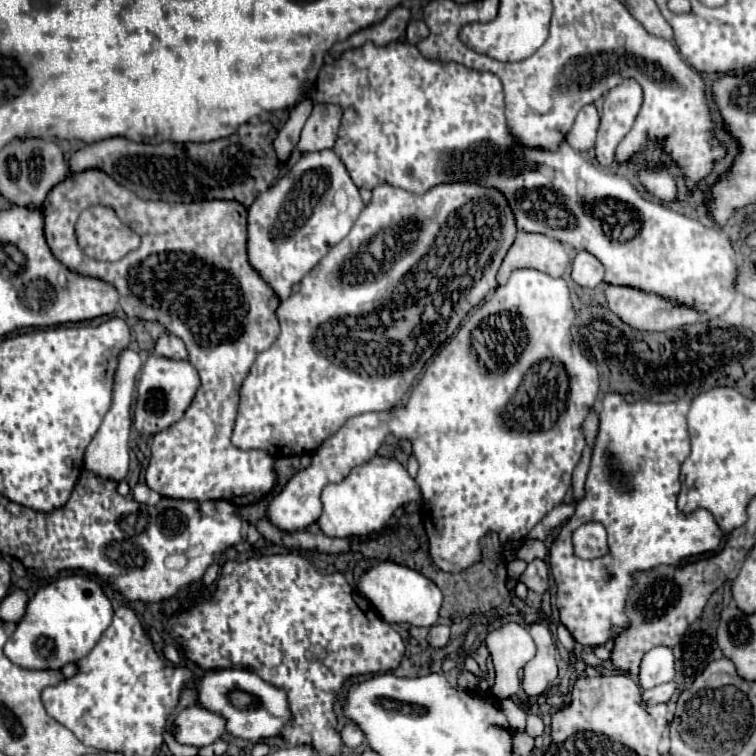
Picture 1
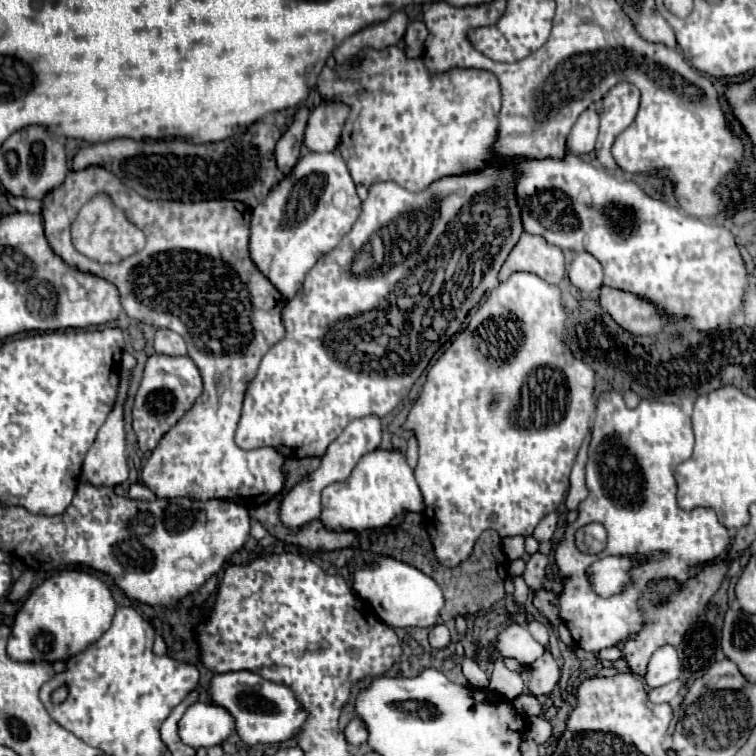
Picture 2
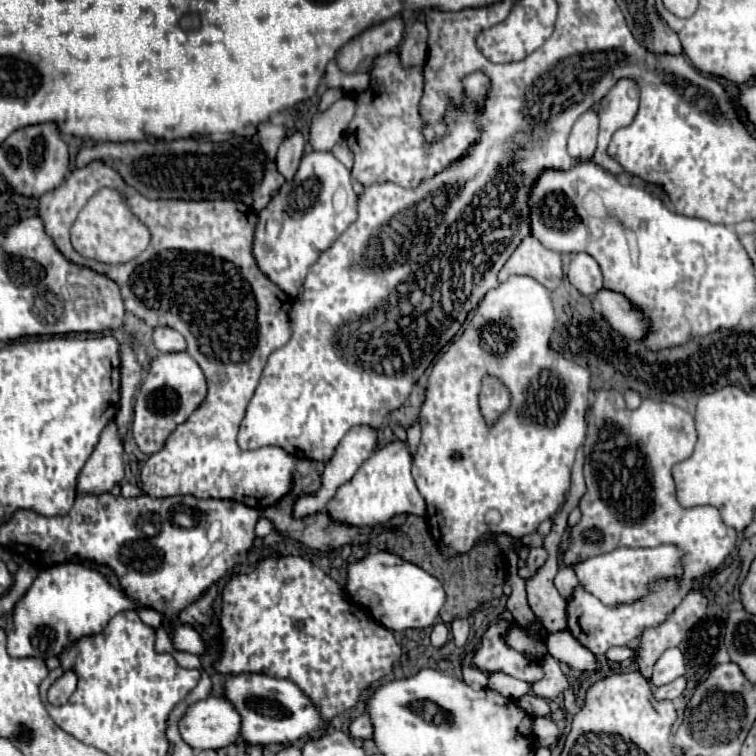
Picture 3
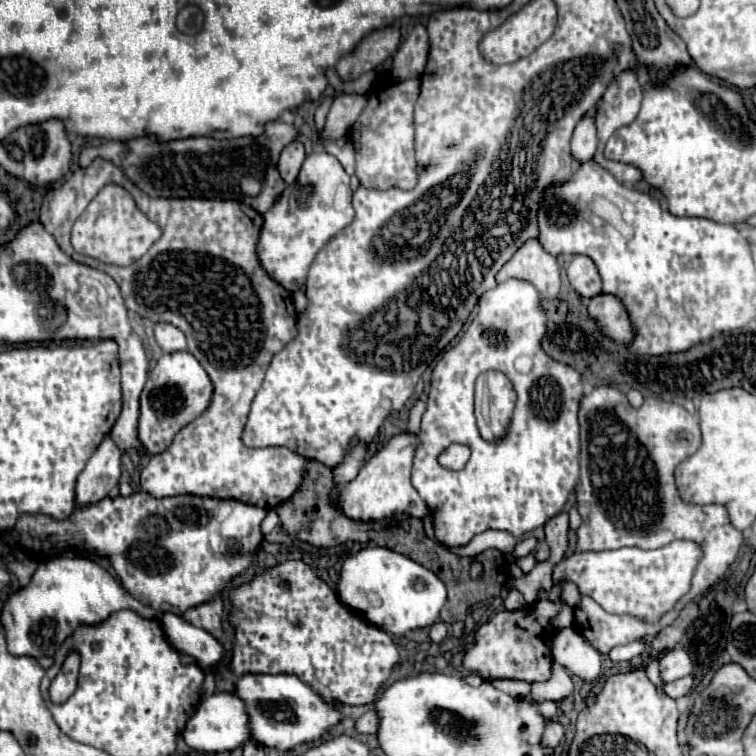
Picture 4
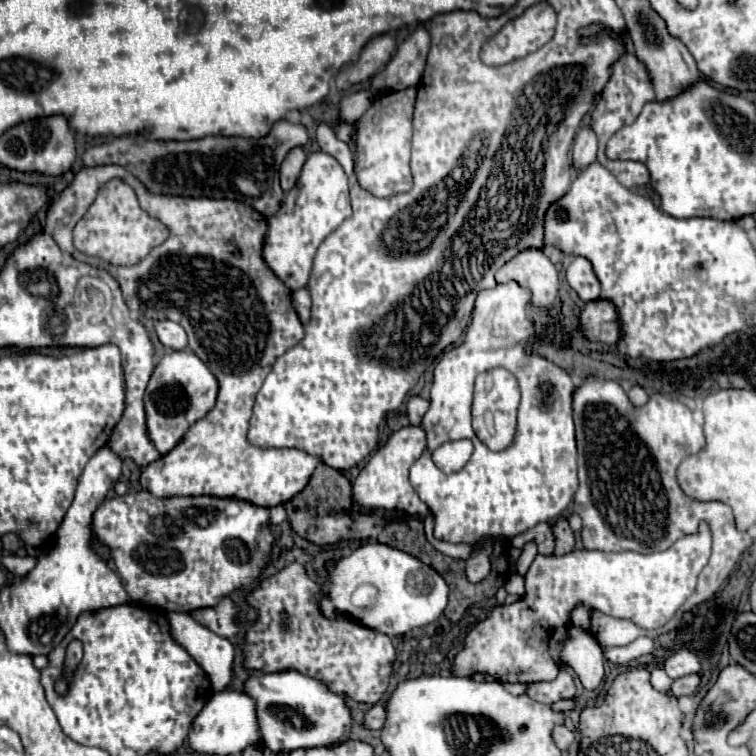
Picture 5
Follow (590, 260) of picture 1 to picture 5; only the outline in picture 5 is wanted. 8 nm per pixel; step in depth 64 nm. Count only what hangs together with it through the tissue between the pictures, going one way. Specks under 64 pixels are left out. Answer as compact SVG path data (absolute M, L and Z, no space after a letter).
M576 256L566 270L566 278L584 302L600 298L600 282L592 270L592 264L586 258Z

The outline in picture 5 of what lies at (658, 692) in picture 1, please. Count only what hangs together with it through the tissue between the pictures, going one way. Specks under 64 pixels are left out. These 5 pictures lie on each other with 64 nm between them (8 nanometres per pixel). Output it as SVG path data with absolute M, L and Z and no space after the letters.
M690 674L690 676L684 676L684 678L674 680L670 692L672 692L676 698L680 698L680 696L686 696L686 694L696 692L698 684L700 684L700 676L698 676L698 674Z

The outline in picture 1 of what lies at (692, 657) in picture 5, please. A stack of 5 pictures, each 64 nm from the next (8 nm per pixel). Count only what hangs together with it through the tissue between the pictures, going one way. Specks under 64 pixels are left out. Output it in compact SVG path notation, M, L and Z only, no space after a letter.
M666 646L652 648L644 654L640 662L638 684L642 688L654 688L658 684L674 680L674 656L672 650Z

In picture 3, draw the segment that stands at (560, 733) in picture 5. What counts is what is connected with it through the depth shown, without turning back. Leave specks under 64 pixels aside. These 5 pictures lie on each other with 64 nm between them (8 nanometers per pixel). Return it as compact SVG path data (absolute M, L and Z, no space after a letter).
M544 716L544 718L536 718L534 724L532 724L532 740L534 740L534 746L540 748L540 746L552 746L560 736L560 730L556 728L556 724Z

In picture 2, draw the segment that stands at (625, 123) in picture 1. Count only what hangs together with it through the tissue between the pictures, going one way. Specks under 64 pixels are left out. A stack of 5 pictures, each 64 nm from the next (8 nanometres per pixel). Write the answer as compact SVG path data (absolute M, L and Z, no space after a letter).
M630 82L616 84L602 98L602 114L600 114L600 134L596 142L596 160L600 166L614 170L616 162L610 154L614 138L624 132L632 120L636 118L640 104L640 90Z

